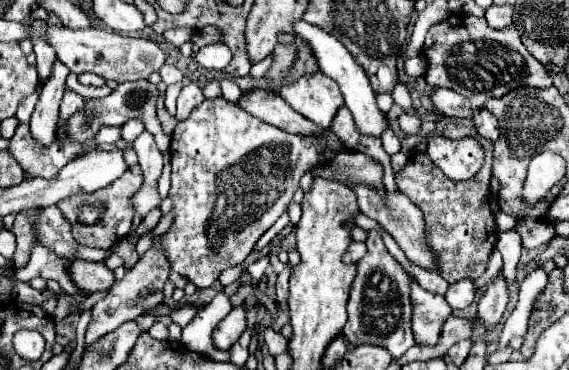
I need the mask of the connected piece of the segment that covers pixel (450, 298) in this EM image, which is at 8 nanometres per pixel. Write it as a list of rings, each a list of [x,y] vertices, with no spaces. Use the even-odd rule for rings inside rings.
[[[462,278],[454,284],[450,284],[448,292],[446,292],[446,302],[452,306],[452,308],[466,308],[474,302],[474,296],[476,296],[476,288],[474,288],[474,280],[472,278]]]

